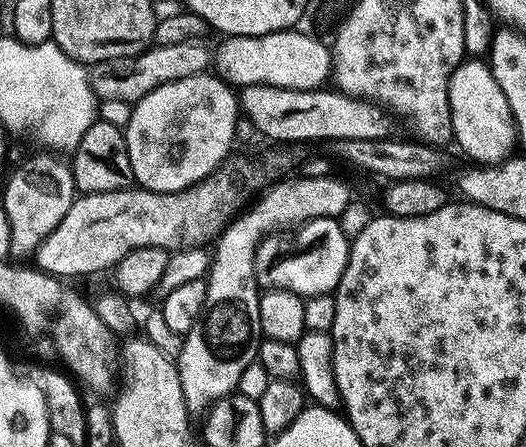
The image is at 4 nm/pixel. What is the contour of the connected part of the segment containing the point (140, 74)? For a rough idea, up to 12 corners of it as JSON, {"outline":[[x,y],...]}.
{"outline":[[201,38],[153,44],[92,67],[101,102],[135,104],[163,84],[206,73]]}

